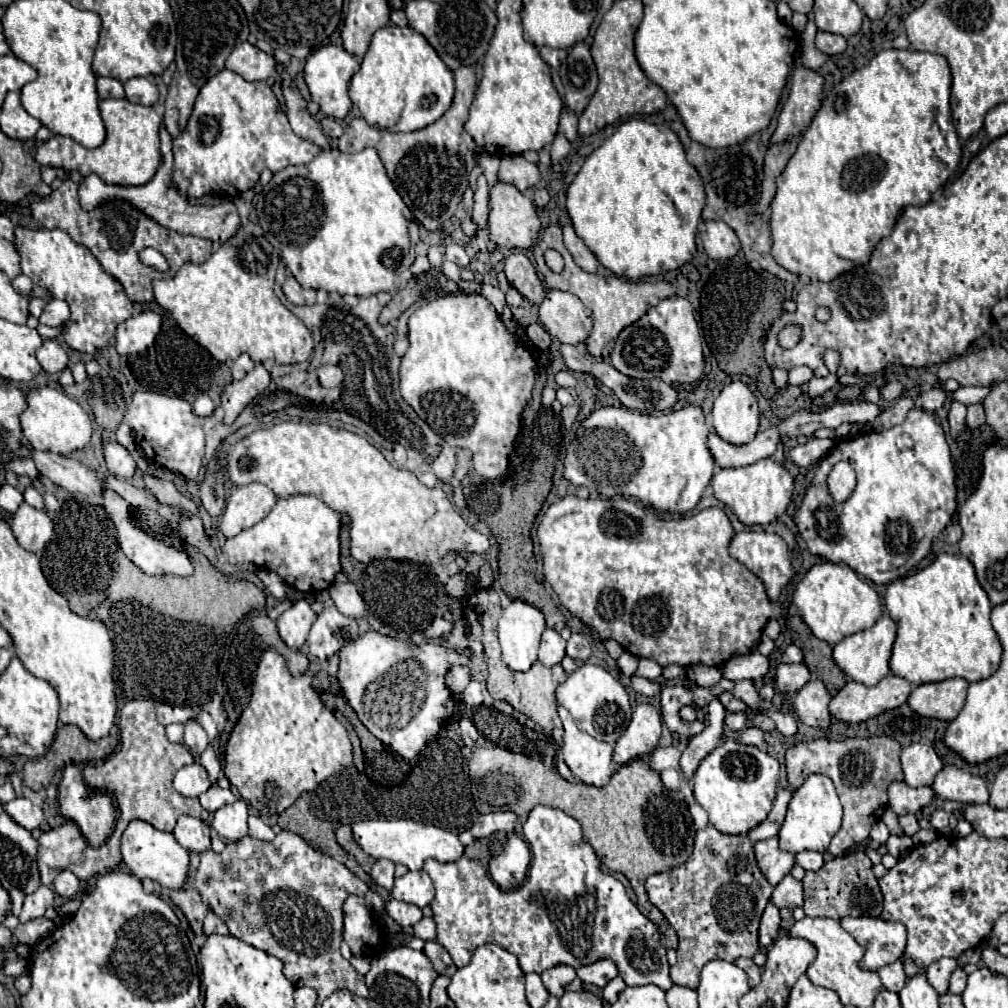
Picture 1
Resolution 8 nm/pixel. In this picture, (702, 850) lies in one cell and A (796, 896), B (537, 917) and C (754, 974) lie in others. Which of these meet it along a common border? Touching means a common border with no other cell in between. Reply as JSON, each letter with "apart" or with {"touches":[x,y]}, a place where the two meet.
{"A":{"touches":[771,894]},"B":{"touches":[670,975]},"C":{"touches":[742,956]}}

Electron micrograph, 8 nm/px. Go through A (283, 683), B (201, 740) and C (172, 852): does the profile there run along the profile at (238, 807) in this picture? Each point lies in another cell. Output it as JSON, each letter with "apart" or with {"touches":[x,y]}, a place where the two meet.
{"A":{"touches":[246,802]},"B":"apart","C":"apart"}

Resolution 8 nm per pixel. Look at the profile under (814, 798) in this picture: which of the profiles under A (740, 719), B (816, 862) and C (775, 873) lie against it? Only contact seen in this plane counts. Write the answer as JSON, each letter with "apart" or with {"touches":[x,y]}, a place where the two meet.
{"A":"apart","B":{"touches":[809,850]},"C":{"touches":[781,848]}}

